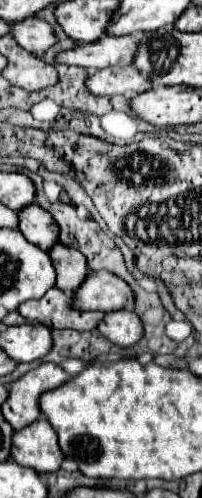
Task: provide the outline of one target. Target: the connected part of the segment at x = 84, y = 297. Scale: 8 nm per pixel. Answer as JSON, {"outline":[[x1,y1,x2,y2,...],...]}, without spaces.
{"outline":[[89,271,73,293,73,307,79,311,133,309,133,291,125,281,109,271]]}

